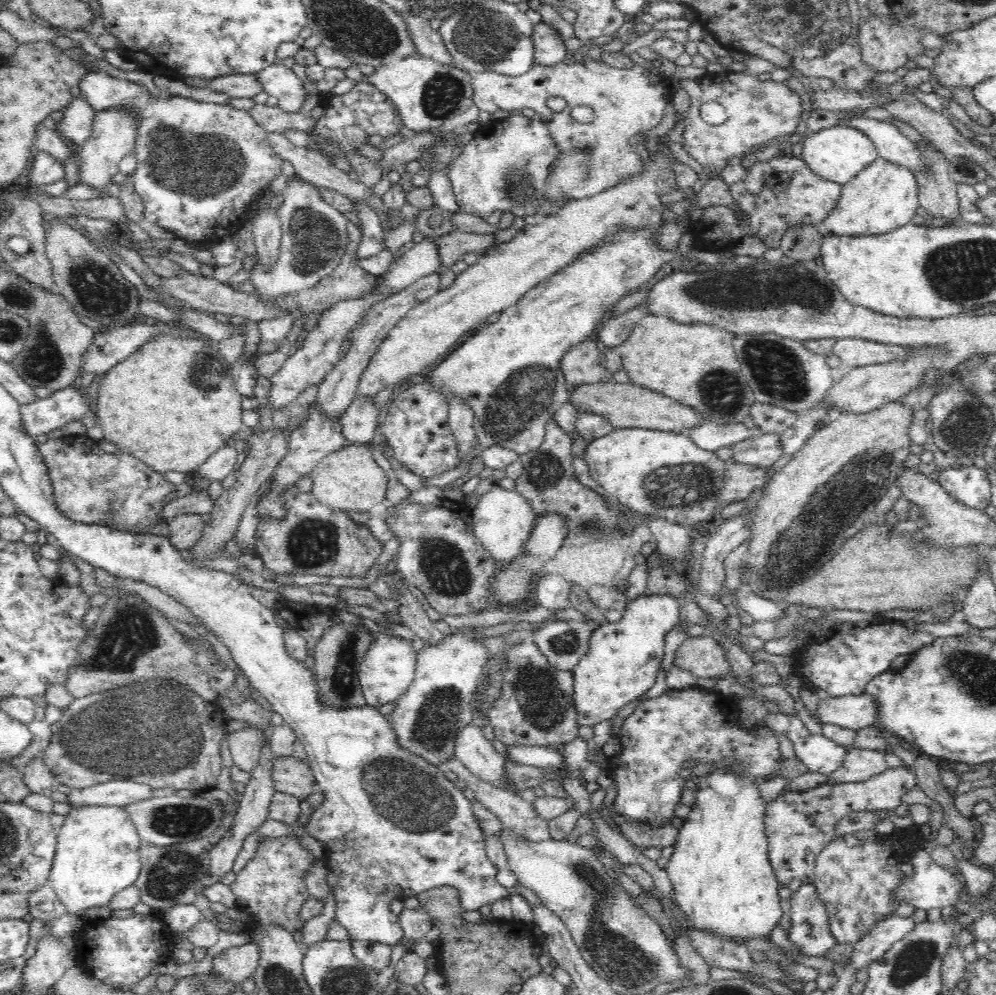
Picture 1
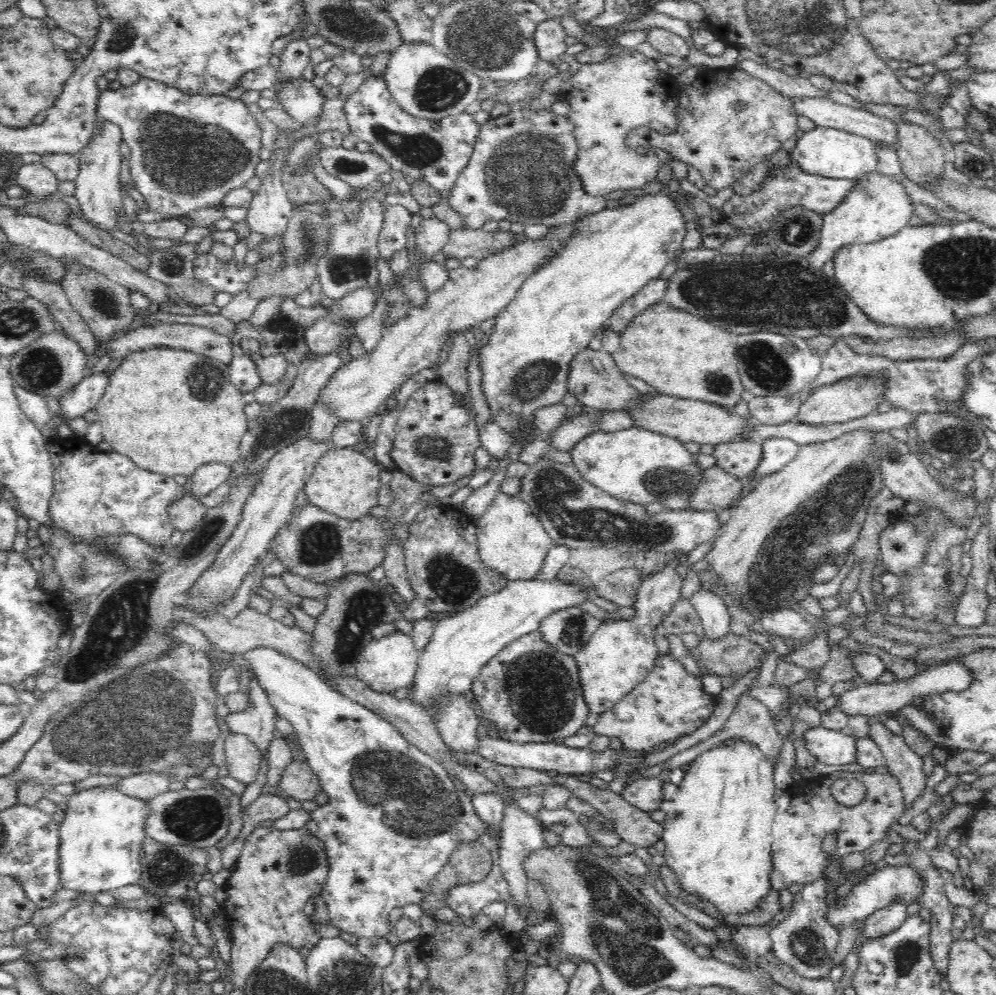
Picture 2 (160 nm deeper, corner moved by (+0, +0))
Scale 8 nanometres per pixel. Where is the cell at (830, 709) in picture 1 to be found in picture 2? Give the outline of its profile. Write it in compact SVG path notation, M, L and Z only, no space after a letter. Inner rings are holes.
M946 660L938 667L929 669L926 673L917 673L917 676L910 681L892 682L880 685L861 685L852 690L846 690L840 696L836 708L839 708L846 716L865 716L874 718L882 714L894 715L900 707L912 702L921 702L934 692L948 692L948 690L966 690L972 682L972 675L958 663L958 661Z

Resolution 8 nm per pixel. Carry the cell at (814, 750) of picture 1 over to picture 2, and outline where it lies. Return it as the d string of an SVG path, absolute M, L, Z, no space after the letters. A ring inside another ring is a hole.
M822 726L809 728L803 734L806 751L822 765L848 765L855 759L855 741L846 732Z

